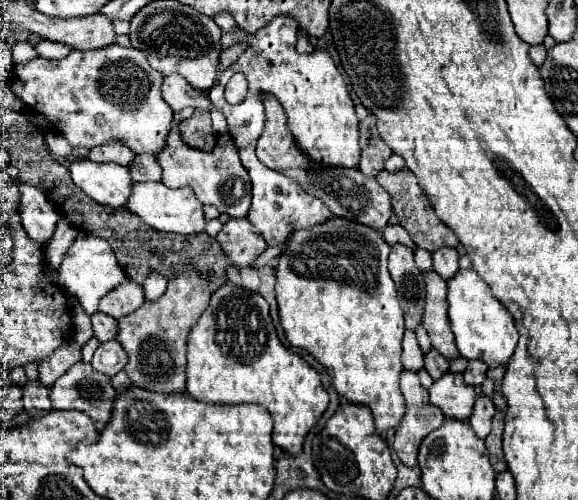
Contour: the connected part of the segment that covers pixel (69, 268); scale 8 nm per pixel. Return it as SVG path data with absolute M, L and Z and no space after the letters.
M78 233L74 243L68 247L68 251L62 257L62 265L58 267L58 283L64 287L64 293L76 295L80 299L82 309L92 315L98 311L98 301L114 289L124 279L124 271L116 261L116 255L112 253L106 239L100 239L96 235Z

